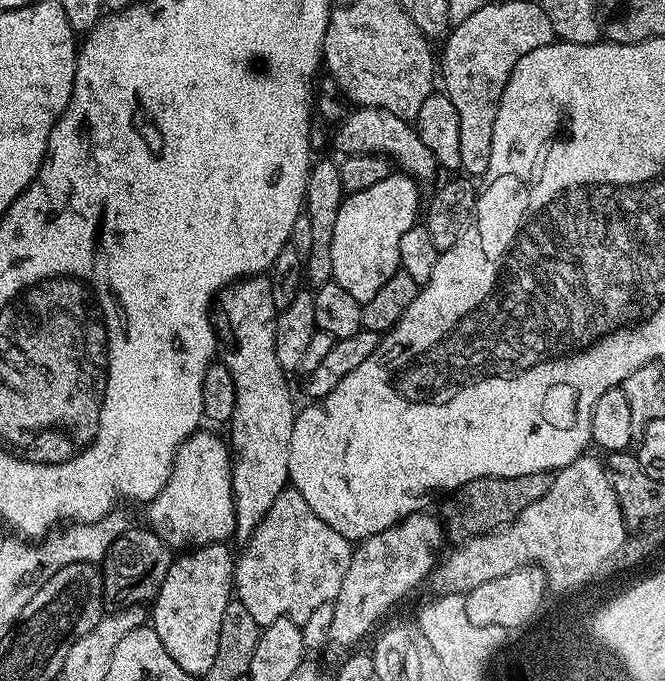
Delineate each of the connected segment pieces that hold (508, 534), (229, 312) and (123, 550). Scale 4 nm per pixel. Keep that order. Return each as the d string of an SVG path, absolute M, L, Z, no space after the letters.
M592 454L579 456L570 466L555 473L550 482L550 490L538 498L538 502L530 502L516 520L488 532L484 536L476 536L473 540L463 541L457 552L443 557L442 563L435 569L437 589L448 594L466 594L474 586L482 586L482 582L490 582L490 578L502 578L502 574L510 574L516 568L527 568L532 560L543 561L551 573L552 582L548 586L553 593L572 592L577 581L584 580L596 569L600 561L604 561L609 553L620 544L621 533L624 531L624 509L621 497L616 495L609 469L603 468Z
M261 274L229 287L218 300L218 308L224 311L225 321L217 319L214 324L219 363L230 370L234 377L234 390L238 390L230 421L230 455L236 511L234 536L240 542L252 537L262 518L266 518L266 510L274 506L274 498L278 498L278 494L282 494L290 484L288 467L298 408L292 405L289 377L284 368L278 366L278 358L274 354L278 309L274 306L271 286L271 279Z
M130 526L104 555L104 602L109 609L134 608L156 599L174 559L173 549L157 532L147 526Z

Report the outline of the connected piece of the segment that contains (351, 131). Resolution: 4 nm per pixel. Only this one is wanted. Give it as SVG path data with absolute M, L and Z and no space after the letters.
M353 107L343 121L334 128L334 148L344 156L362 156L379 154L387 156L403 175L411 176L417 182L432 180L438 173L438 165L434 154L426 150L422 138L409 121L398 114L390 114L390 110L377 108Z

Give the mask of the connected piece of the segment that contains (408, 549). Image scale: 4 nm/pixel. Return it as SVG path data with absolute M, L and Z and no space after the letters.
M425 510L410 514L394 526L359 541L353 547L350 566L342 577L342 590L338 590L336 599L332 601L334 618L330 621L331 647L348 648L344 650L353 649L356 646L354 644L362 639L403 596L410 595L427 576L429 579L429 576L437 567L438 557L441 555L440 543L445 543L446 540L443 523L437 517L435 520L430 513L431 511Z

